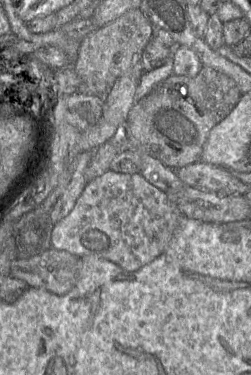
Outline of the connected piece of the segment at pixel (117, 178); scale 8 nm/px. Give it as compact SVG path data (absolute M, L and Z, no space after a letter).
M108 170L87 182L71 212L53 226L51 247L77 257L96 255L108 259L126 271L136 271L149 264L166 249L182 214L166 192L149 183L140 173Z

